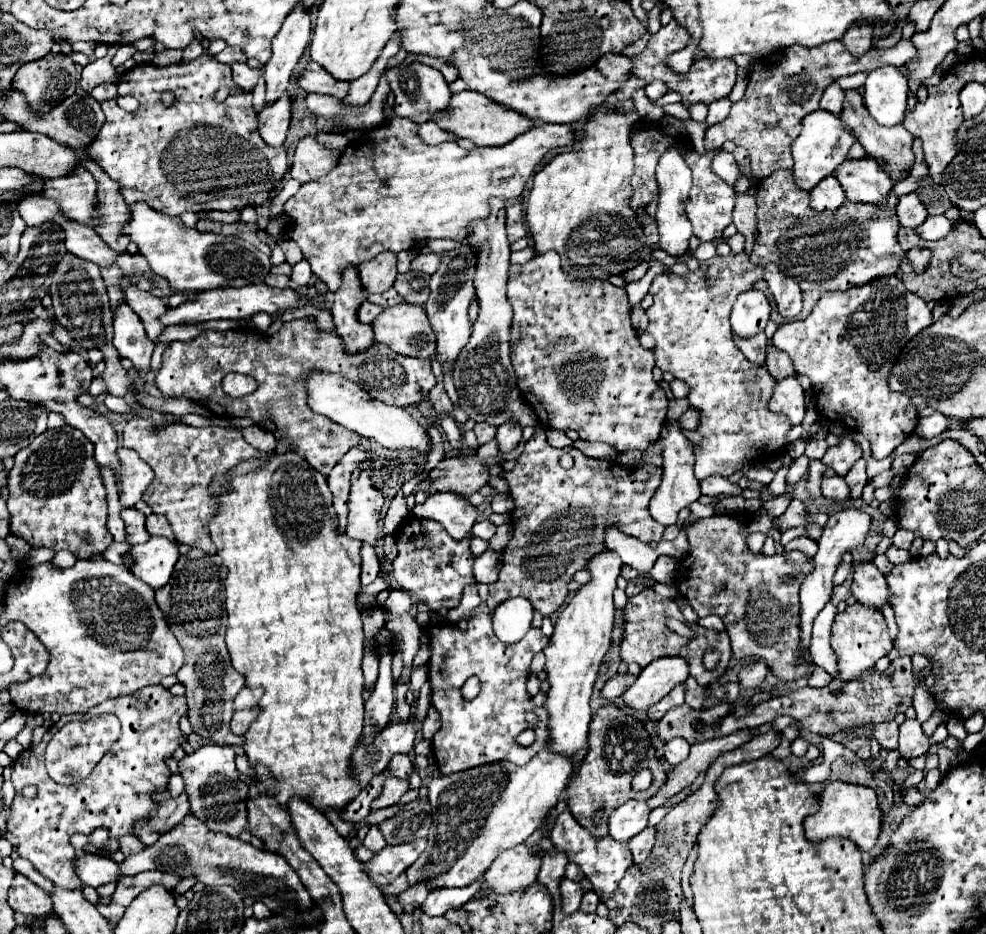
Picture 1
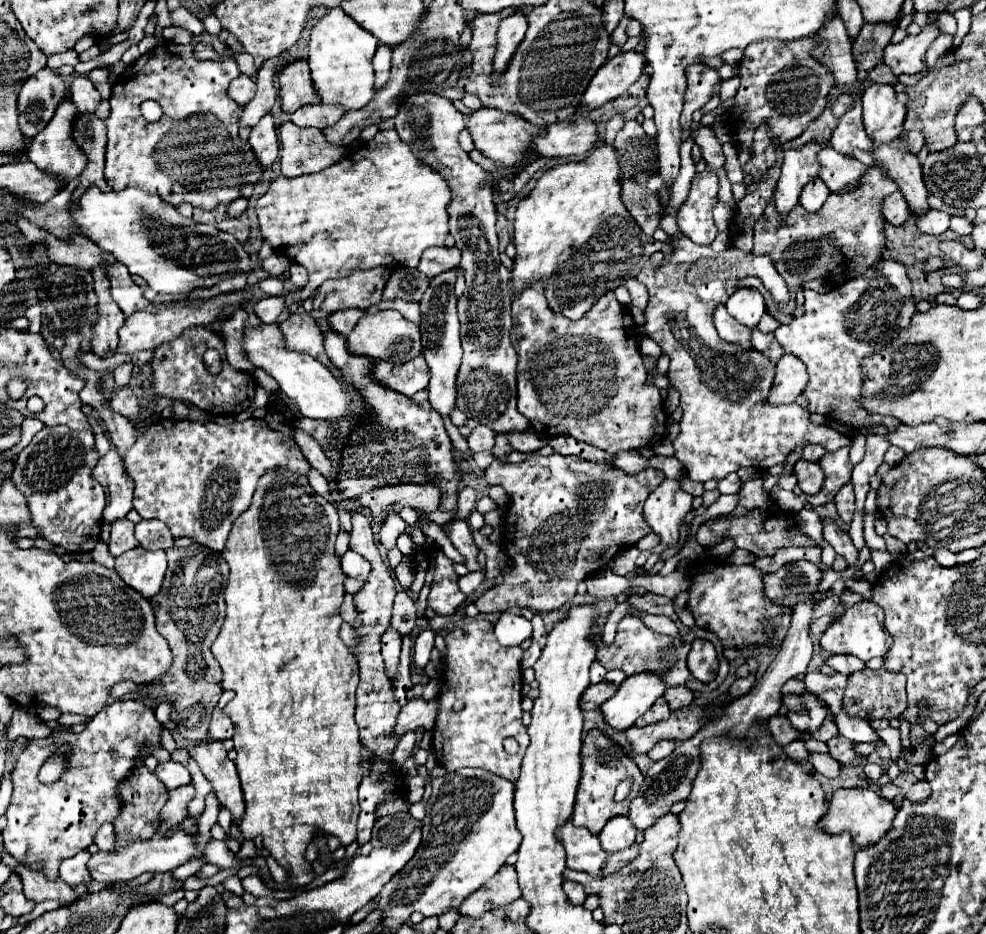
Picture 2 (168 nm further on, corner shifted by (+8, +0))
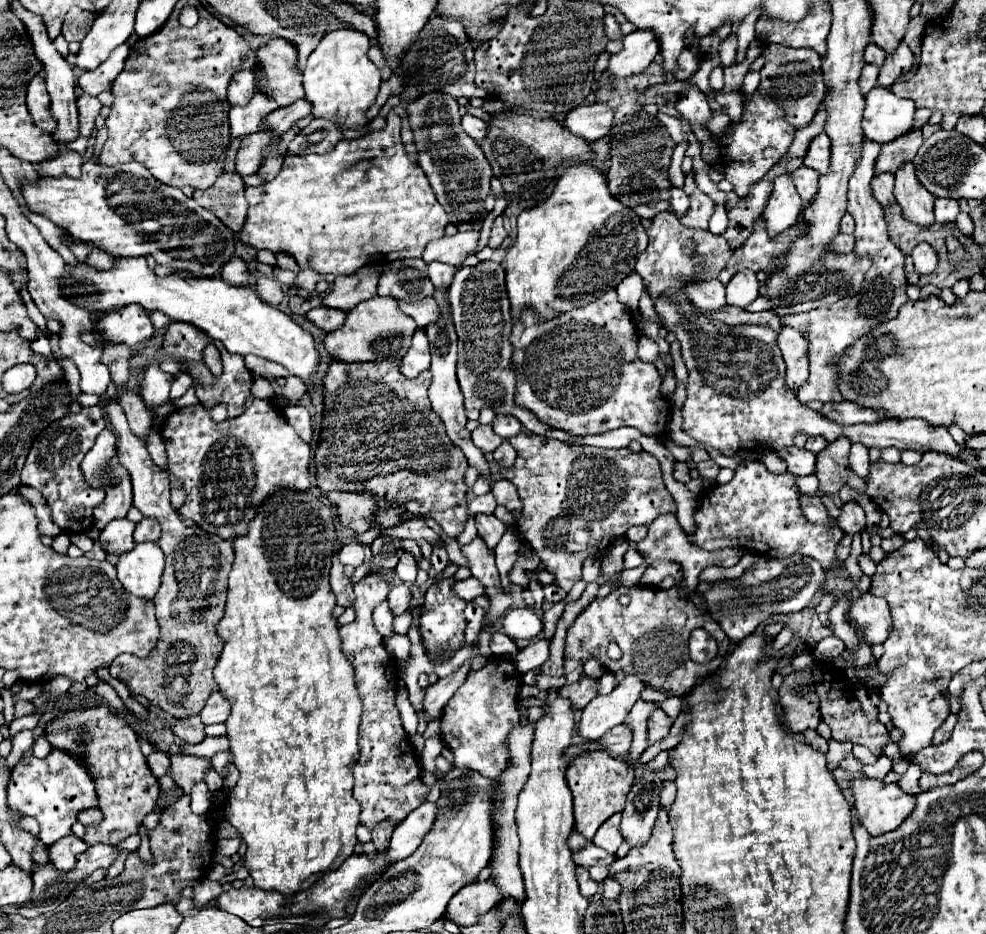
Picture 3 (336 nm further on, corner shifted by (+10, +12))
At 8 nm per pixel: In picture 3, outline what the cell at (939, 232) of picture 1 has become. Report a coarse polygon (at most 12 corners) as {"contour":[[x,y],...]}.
{"contour":[[937,198],[933,212],[939,224],[955,222],[959,204]]}

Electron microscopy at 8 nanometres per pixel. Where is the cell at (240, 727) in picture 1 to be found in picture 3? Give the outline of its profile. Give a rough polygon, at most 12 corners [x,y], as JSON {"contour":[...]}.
{"contour":[[213,692],[199,716],[205,724],[225,722],[229,700]]}

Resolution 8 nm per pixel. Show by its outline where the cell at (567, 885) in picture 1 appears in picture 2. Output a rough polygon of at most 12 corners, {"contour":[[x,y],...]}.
{"contour":[[565,880],[563,890],[573,904],[587,898],[579,882]]}

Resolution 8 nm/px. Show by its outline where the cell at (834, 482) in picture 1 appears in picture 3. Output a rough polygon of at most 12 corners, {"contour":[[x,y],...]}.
{"contour":[[801,448],[777,452],[795,476],[815,472],[815,454]]}

